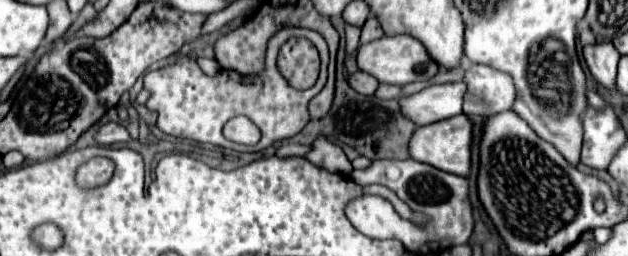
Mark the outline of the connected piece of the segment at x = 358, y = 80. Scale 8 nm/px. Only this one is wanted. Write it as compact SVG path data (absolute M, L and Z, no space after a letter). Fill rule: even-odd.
M361 70L349 76L349 84L351 84L351 88L355 88L359 94L365 94L365 96L373 96L375 90L379 88L379 80Z

